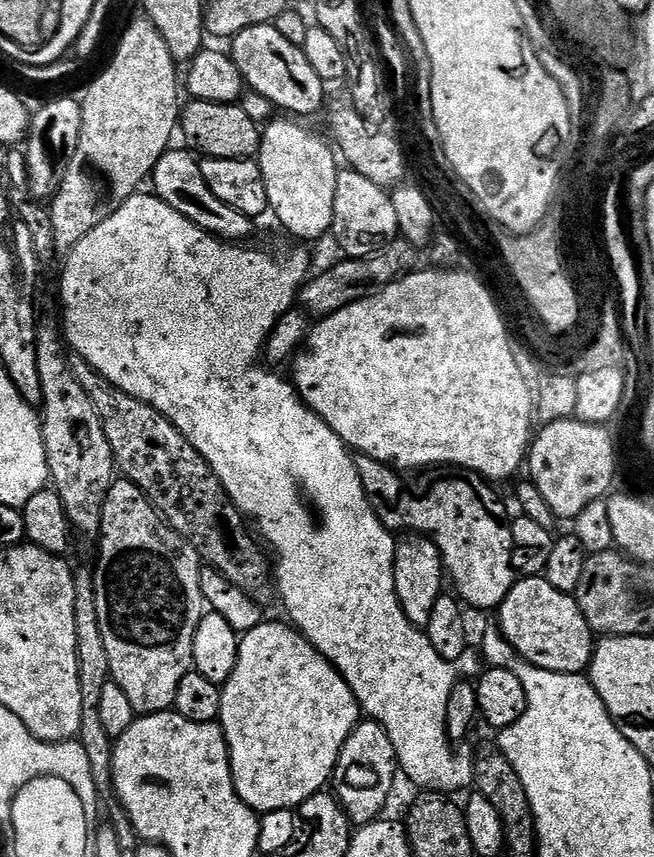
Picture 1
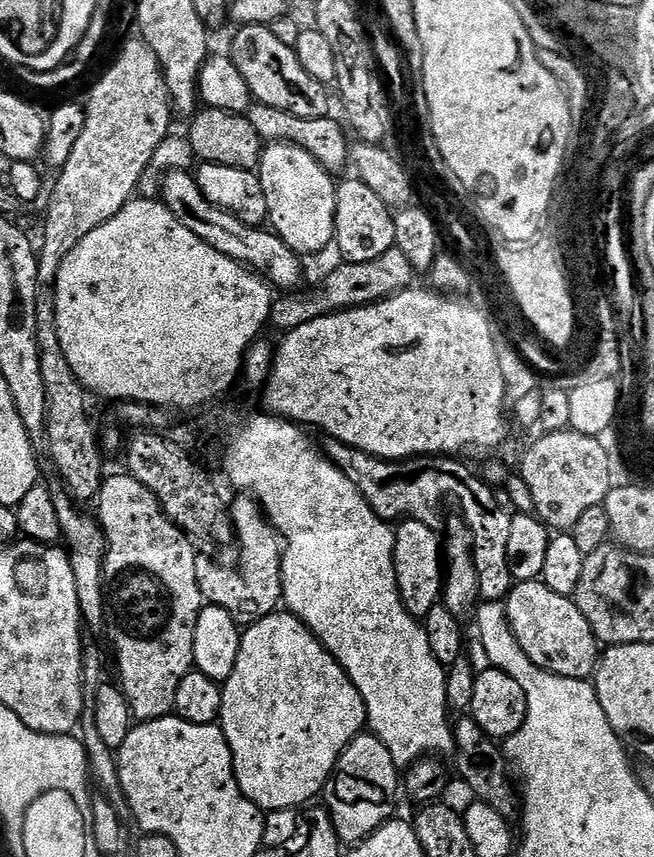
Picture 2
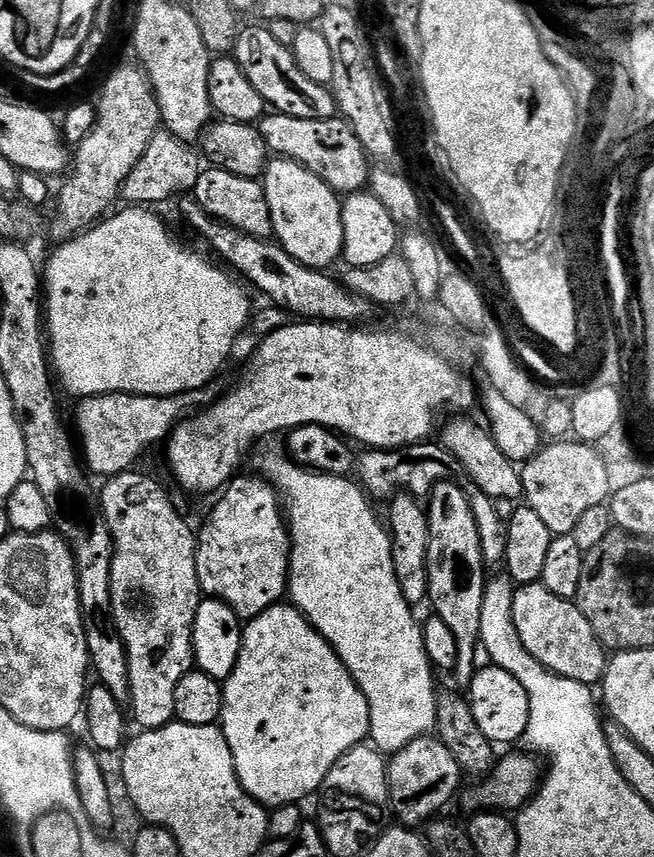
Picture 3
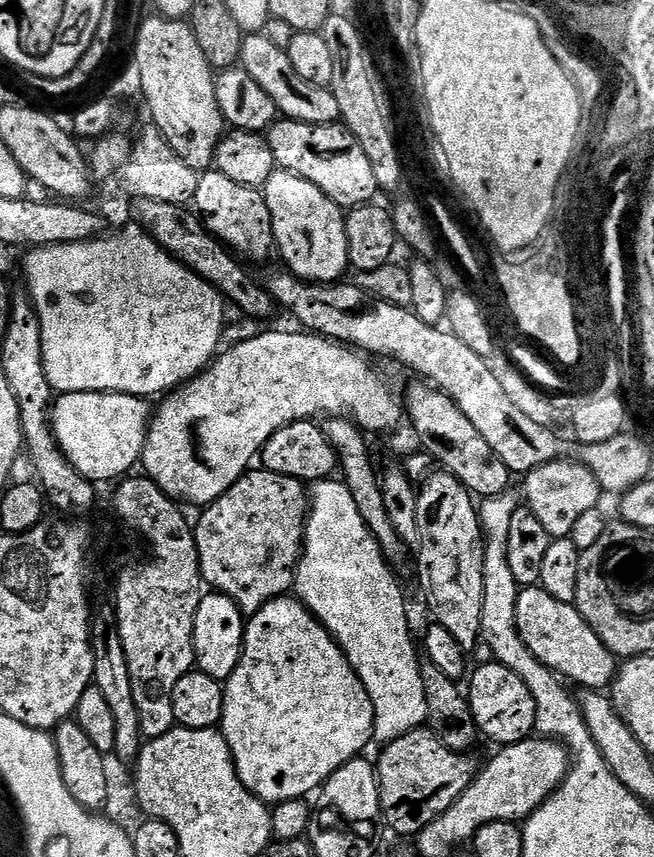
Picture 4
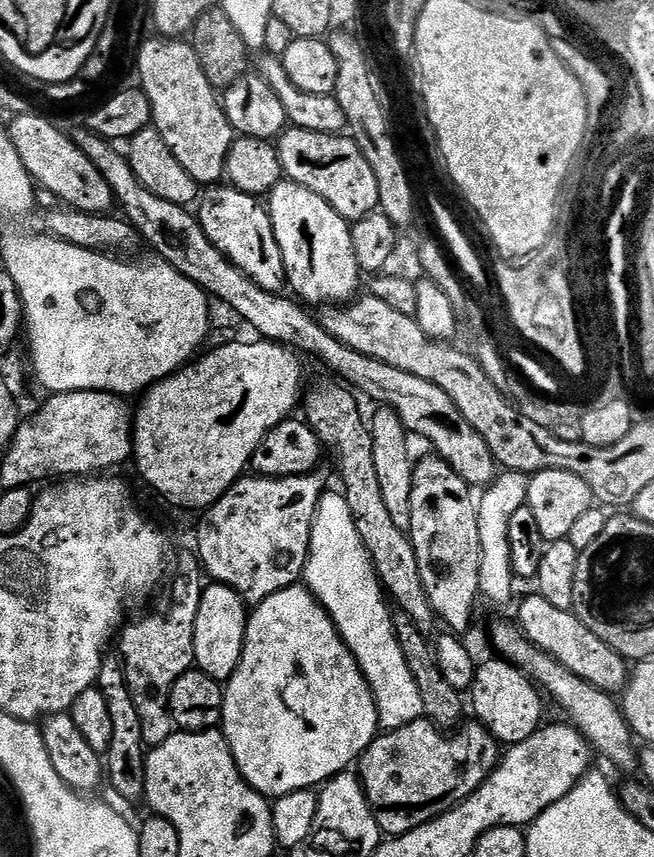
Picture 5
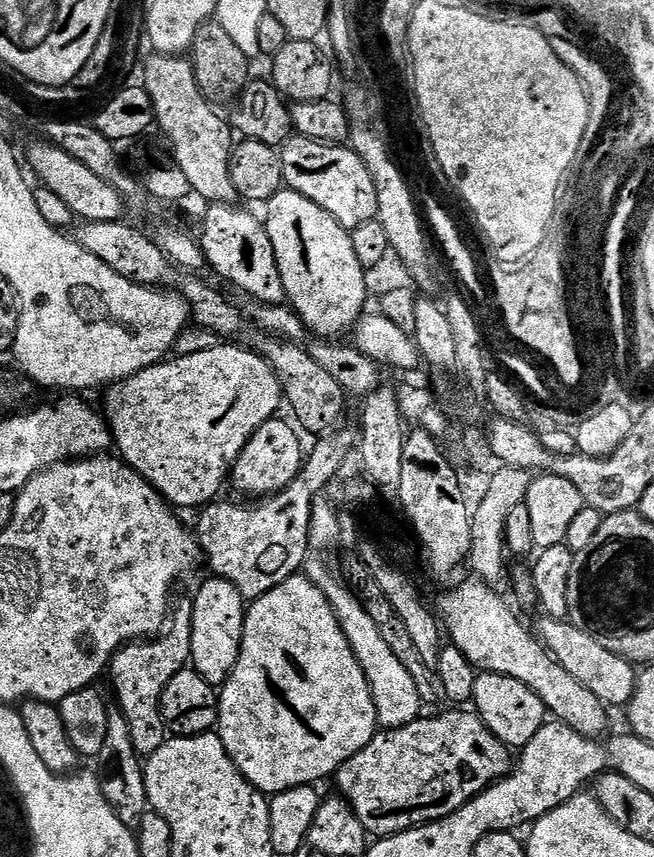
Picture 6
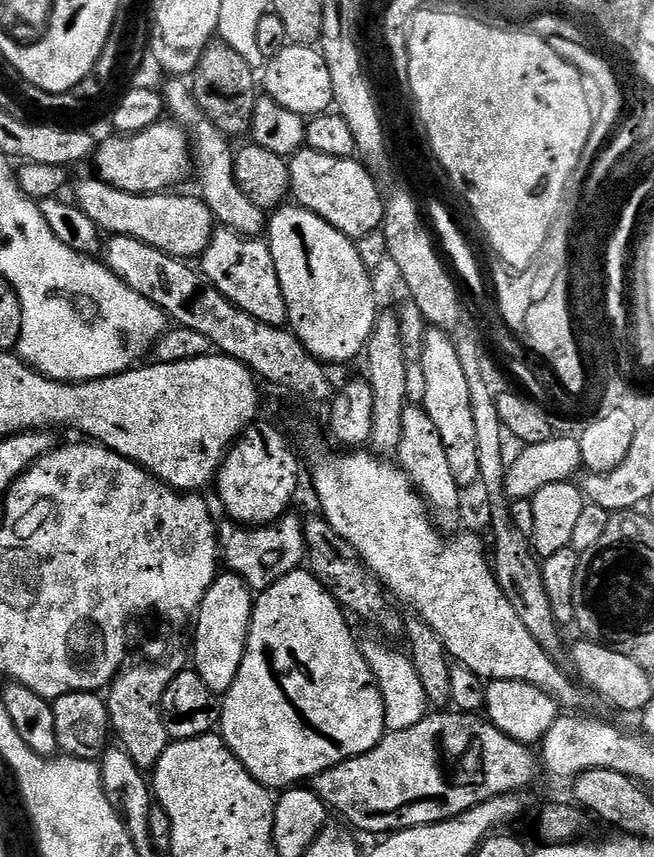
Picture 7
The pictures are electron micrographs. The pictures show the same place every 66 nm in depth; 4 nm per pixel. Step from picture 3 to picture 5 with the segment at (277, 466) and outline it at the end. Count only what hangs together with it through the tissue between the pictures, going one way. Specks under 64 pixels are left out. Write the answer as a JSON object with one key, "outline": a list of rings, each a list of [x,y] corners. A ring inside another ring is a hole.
{"outline":[[[325,491],[320,498],[302,584],[324,607],[354,654],[376,700],[380,728],[401,728],[421,719],[424,716],[422,694],[418,694],[418,682],[414,682],[414,674],[410,674],[410,666],[406,666],[406,654],[396,637],[393,609],[372,568],[362,534],[358,534],[358,526],[354,526],[354,514],[350,514],[350,506],[346,506],[346,498],[339,491]]]}

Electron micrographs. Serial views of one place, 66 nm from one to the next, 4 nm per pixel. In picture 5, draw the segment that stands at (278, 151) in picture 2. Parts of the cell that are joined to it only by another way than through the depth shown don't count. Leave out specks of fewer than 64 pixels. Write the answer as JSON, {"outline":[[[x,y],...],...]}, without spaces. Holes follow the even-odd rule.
{"outline":[[[290,179],[276,185],[275,190],[267,197],[266,207],[272,219],[274,238],[278,238],[278,246],[282,250],[282,262],[288,275],[287,287],[293,288],[291,291],[301,301],[309,300],[312,304],[320,304],[319,306],[340,306],[351,301],[357,295],[356,287],[360,284],[362,273],[358,258],[354,258],[354,242],[349,221],[343,220],[334,210],[334,206],[330,206],[330,202],[318,198],[314,190],[306,190],[306,186],[298,186]]]}

